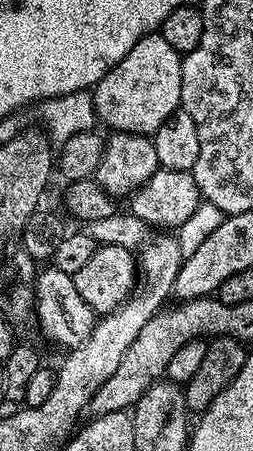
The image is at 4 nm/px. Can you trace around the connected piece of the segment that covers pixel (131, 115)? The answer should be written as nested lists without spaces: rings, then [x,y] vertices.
[[[158,33],[144,35],[118,61],[113,67],[96,82],[92,91],[92,101],[96,111],[96,118],[101,124],[112,127],[113,132],[125,131],[135,135],[155,135],[158,125],[170,117],[170,113],[181,110],[180,98],[182,97],[182,55],[181,52],[175,51],[170,44],[166,42],[166,37]]]

